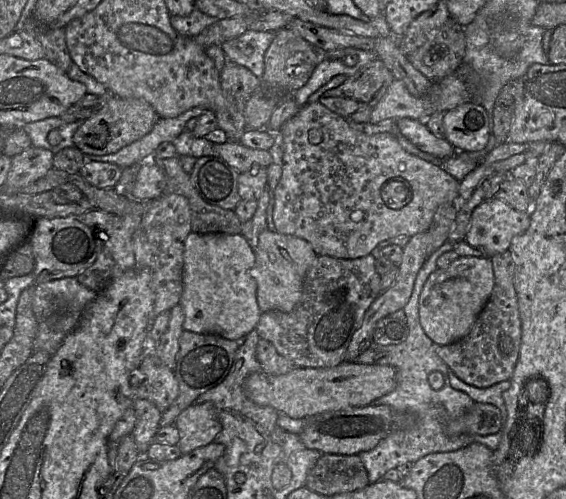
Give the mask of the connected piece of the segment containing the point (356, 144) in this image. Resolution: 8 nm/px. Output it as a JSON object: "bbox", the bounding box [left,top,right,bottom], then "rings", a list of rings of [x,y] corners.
{"bbox":[273,101,460,259],"rings":[[[319,101],[307,103],[283,124],[279,132],[285,144],[284,166],[280,181],[274,191],[273,222],[276,232],[292,235],[309,242],[318,256],[331,256],[341,259],[356,259],[372,254],[380,242],[398,236],[411,237],[430,229],[437,208],[446,203],[456,202],[459,197],[460,181],[445,172],[439,166],[408,153],[389,133],[367,135],[349,125],[348,119],[330,111]]]}

